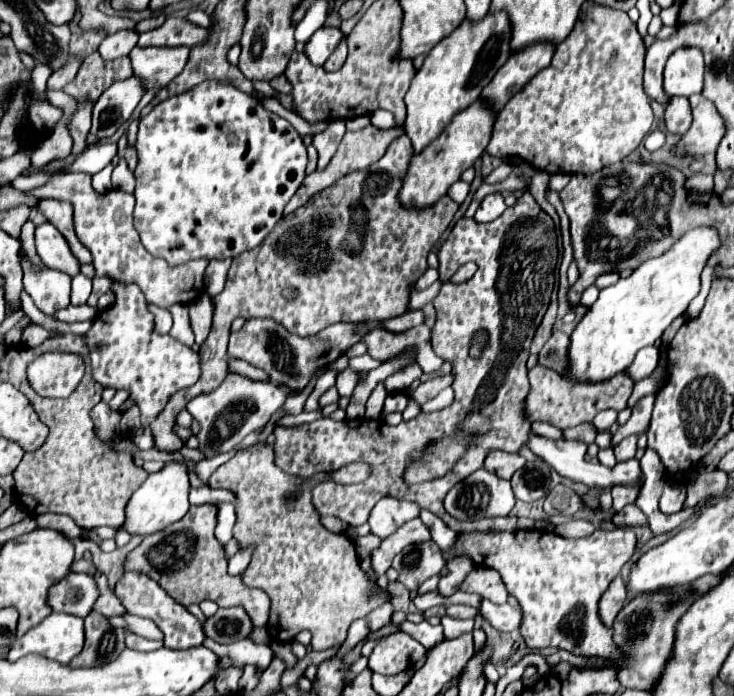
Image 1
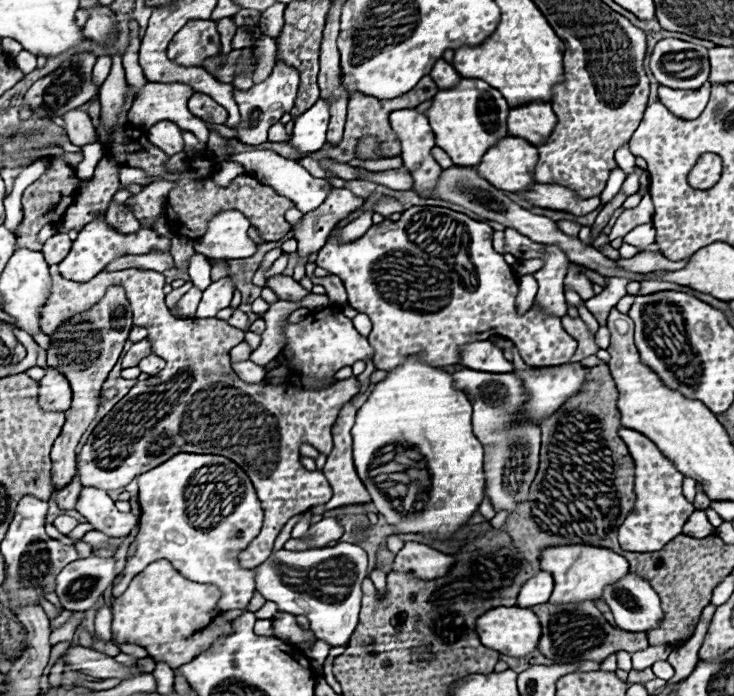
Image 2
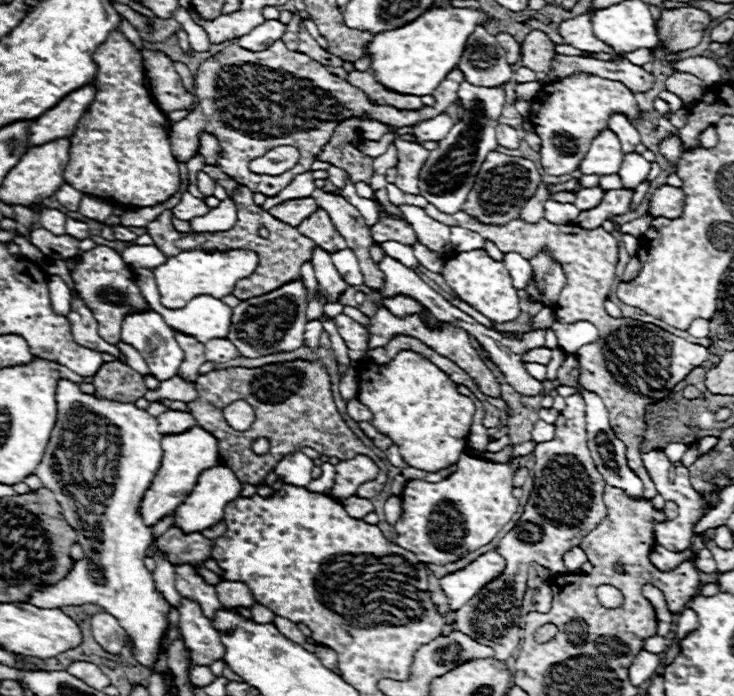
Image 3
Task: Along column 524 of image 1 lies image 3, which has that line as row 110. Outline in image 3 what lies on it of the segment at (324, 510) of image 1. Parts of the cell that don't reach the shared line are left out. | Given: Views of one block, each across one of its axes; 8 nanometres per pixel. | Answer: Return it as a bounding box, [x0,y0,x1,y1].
[170,40,464,196]

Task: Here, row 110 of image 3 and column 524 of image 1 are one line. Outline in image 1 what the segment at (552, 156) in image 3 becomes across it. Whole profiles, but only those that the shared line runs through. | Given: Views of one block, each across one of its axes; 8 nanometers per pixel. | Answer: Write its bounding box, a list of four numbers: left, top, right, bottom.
[444,528,636,668]

